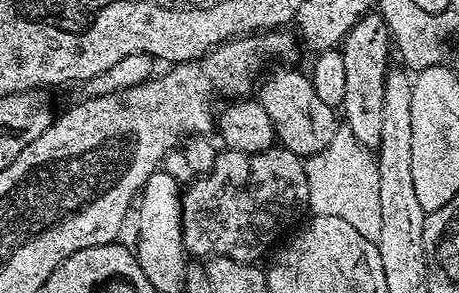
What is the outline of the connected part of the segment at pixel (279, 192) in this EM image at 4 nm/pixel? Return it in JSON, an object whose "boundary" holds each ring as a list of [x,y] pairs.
{"boundary":[[[272,147],[260,153],[224,148],[216,156],[213,168],[194,179],[196,181],[191,186],[187,185],[182,190],[182,203],[183,248],[195,259],[214,255],[248,263],[258,262],[258,257],[267,248],[270,250],[292,228],[290,225],[302,215],[303,209],[305,213],[308,208],[309,179],[304,158],[282,147]]]}

